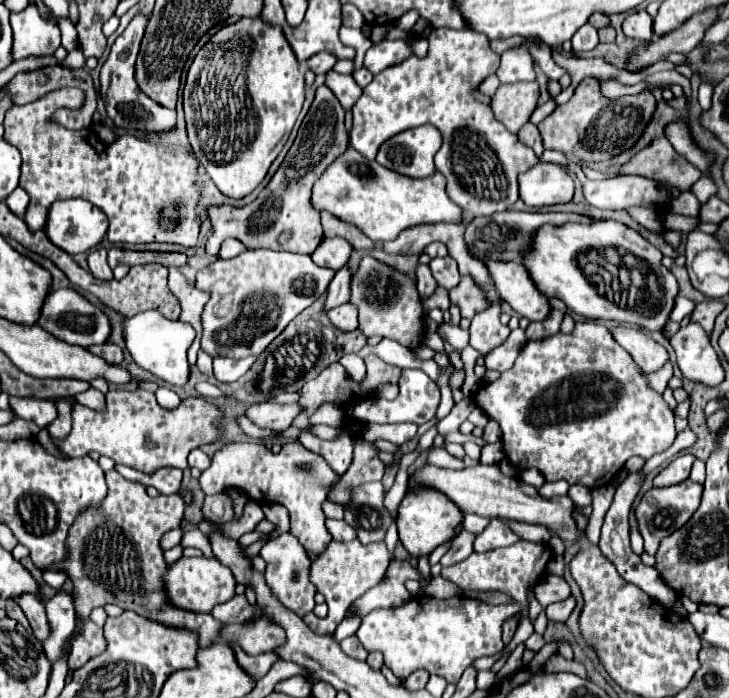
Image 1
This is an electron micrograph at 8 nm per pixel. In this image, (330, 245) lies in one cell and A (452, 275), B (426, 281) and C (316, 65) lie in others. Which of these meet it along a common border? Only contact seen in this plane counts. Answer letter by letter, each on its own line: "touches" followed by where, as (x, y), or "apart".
A: apart
B: apart
C: apart

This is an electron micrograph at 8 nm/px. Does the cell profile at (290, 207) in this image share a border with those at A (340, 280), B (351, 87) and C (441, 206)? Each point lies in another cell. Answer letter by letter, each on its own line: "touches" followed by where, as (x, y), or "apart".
A: apart
B: touches (335, 96)
C: touches (312, 189)

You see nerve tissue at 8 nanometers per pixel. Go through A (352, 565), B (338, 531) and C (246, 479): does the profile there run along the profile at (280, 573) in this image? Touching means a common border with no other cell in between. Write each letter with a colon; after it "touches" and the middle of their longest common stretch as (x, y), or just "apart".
A: touches (310, 579)
B: apart
C: touches (298, 540)

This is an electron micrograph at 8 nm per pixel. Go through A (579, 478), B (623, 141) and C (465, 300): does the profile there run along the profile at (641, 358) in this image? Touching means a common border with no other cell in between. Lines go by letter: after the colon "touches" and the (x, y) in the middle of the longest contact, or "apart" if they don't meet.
A: touches (626, 350)
B: apart
C: apart

